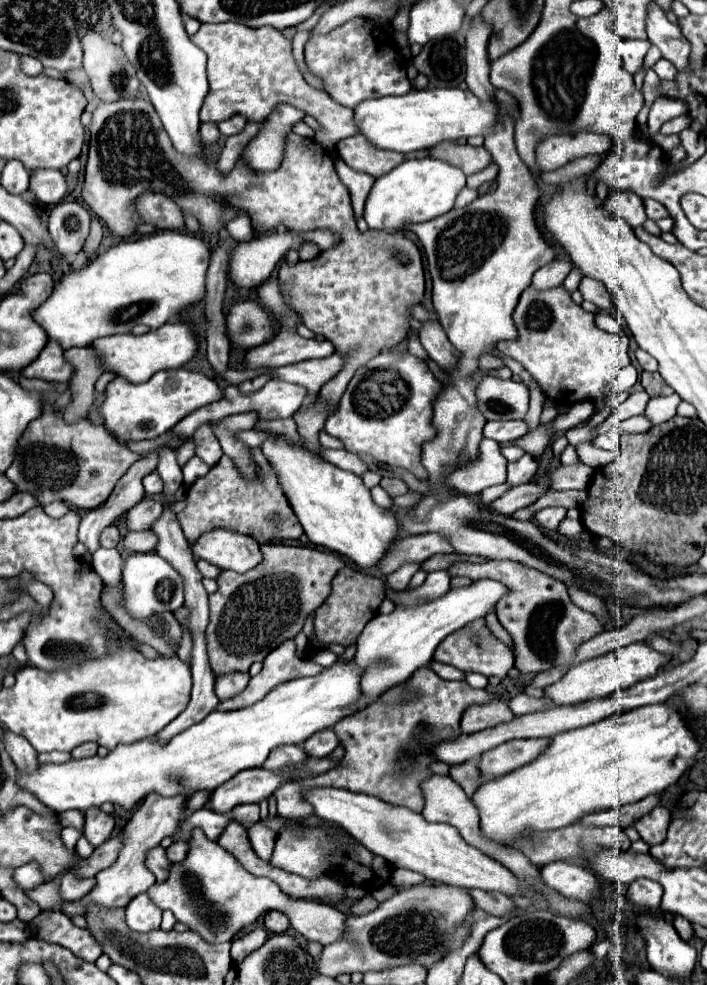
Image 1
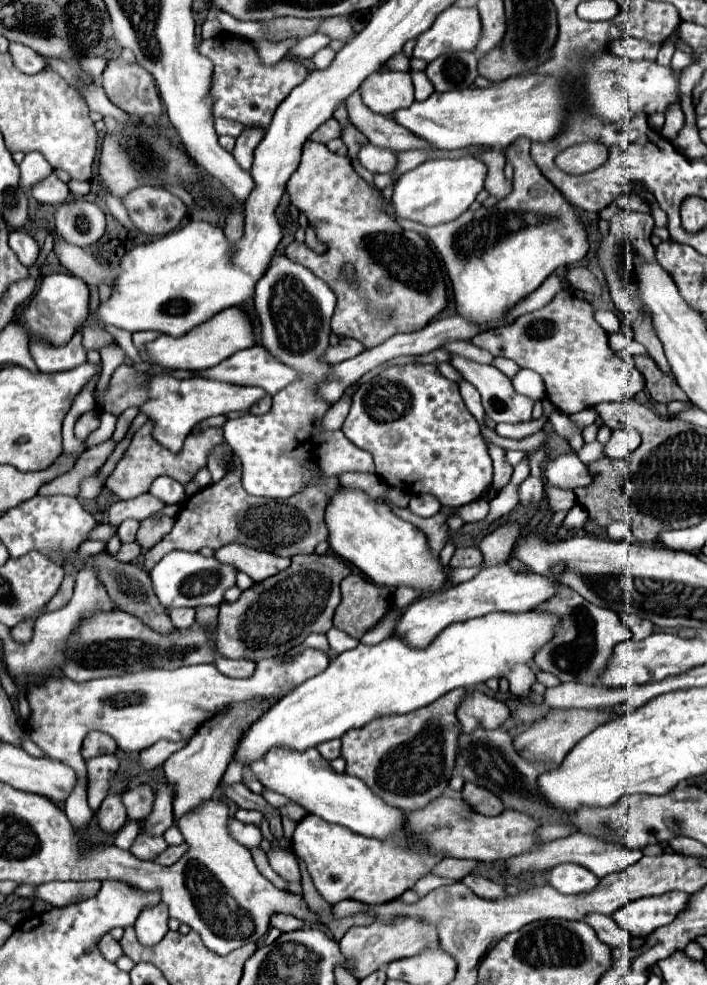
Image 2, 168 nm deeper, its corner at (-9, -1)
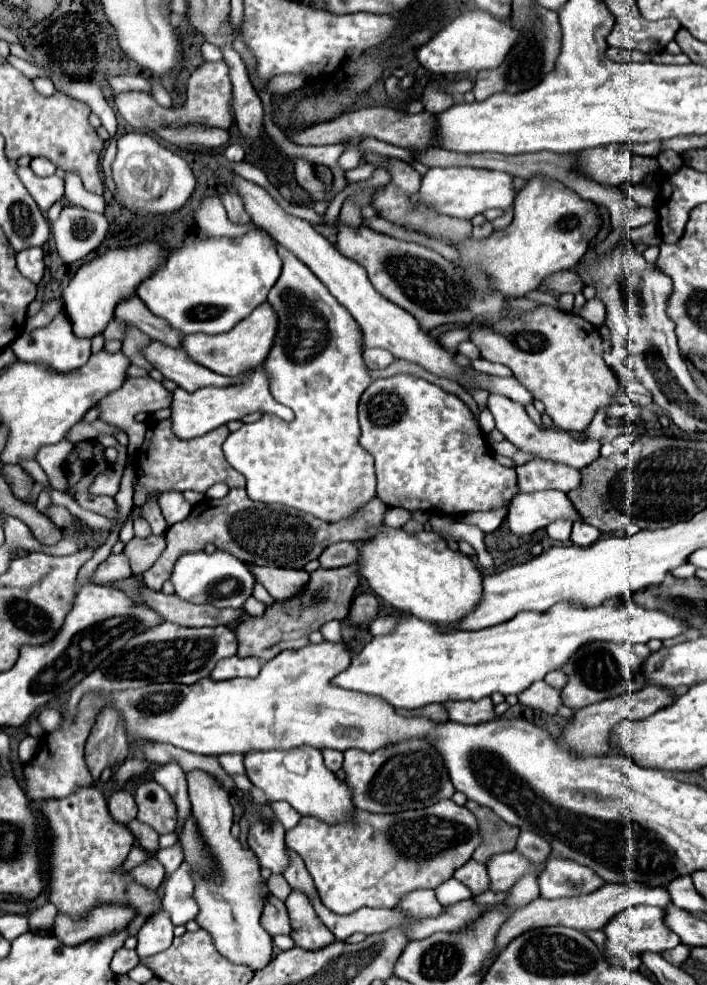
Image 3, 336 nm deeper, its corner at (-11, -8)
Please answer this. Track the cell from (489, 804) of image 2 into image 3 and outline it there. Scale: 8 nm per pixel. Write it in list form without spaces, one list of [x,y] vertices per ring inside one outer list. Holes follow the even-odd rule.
[[[467,802],[465,806],[479,820],[479,830],[485,840],[473,854],[475,862],[487,864],[491,860],[491,856],[515,850],[519,828],[499,820],[499,816],[495,816],[495,812],[491,812],[491,808],[483,808],[481,804],[475,804],[475,802]]]

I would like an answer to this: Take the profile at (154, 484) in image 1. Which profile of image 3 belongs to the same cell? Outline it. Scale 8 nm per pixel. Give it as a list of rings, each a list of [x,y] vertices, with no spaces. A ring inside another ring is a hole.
[[[161,492],[157,496],[157,504],[159,504],[159,508],[161,508],[167,524],[181,522],[191,512],[191,504],[183,498],[181,492]]]

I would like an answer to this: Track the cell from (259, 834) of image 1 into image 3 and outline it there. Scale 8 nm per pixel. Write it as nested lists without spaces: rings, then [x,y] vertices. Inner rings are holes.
[[[291,890],[285,904],[291,916],[291,928],[293,928],[291,938],[295,940],[295,946],[301,946],[305,950],[317,950],[335,940],[335,936],[325,928],[325,924],[315,914],[313,904],[305,892]]]

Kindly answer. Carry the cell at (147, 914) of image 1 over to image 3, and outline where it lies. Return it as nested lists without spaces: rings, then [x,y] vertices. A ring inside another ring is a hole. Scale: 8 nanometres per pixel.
[[[159,910],[137,932],[137,954],[141,958],[163,952],[173,942],[173,924],[167,912]]]

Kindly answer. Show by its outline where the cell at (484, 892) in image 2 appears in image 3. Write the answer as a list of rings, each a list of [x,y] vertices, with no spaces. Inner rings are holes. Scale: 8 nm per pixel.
[[[469,860],[467,864],[463,864],[463,866],[455,872],[455,878],[457,878],[459,882],[463,882],[465,886],[473,888],[473,896],[483,894],[485,890],[489,890],[489,882],[491,882],[485,864],[479,864],[479,862],[475,862],[475,860]]]

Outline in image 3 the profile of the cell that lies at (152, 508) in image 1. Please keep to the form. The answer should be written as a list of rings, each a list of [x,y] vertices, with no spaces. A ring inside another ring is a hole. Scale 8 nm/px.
[[[147,536],[147,538],[133,538],[131,542],[125,544],[123,552],[129,556],[133,576],[139,576],[155,564],[155,560],[163,554],[163,550],[165,550],[165,536]]]

